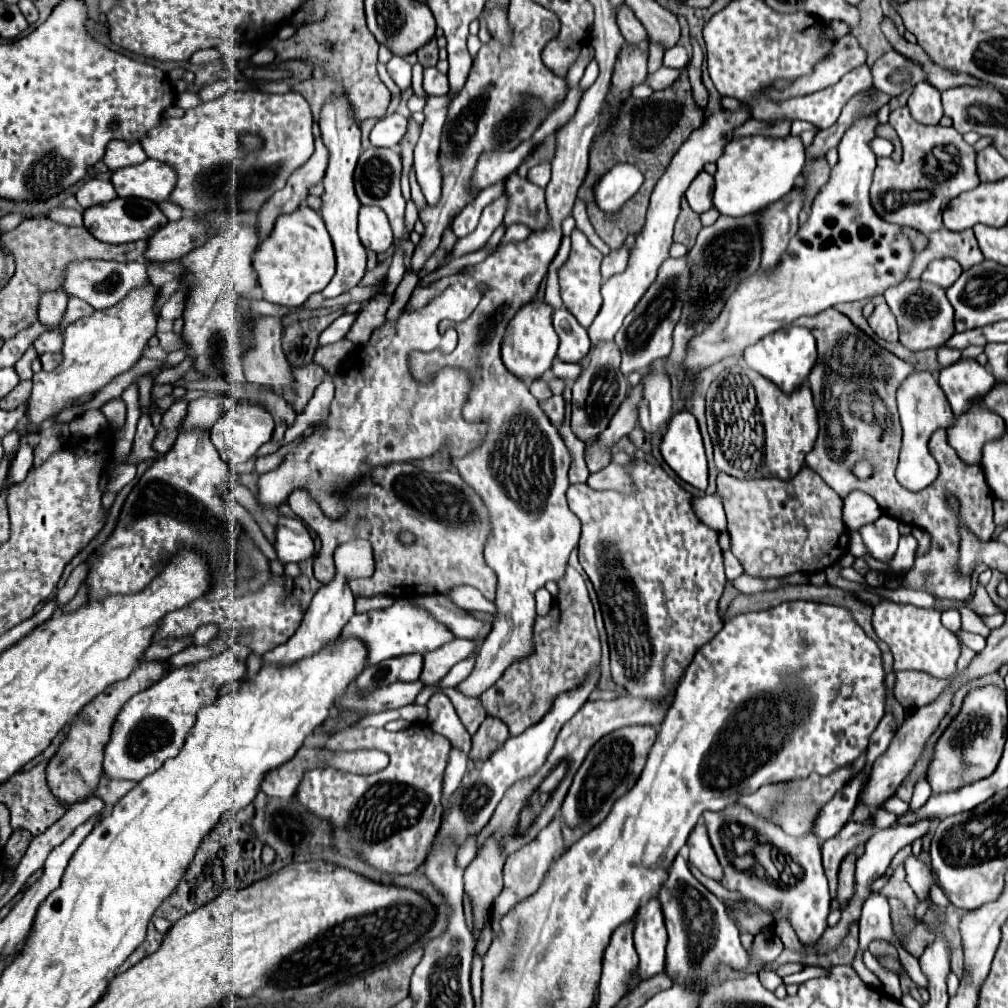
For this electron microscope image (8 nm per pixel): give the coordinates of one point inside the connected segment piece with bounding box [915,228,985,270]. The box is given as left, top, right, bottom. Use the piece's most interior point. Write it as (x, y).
(962, 246)

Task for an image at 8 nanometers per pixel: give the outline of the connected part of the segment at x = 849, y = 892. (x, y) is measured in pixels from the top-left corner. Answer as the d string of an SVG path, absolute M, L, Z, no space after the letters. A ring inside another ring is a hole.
M849 854L845 856L845 860L841 862L841 868L839 868L839 884L837 884L837 900L839 904L847 902L851 896L853 896L853 886L855 886L855 854Z

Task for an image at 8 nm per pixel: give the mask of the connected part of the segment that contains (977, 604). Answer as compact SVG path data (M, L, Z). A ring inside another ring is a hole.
M980 583L977 586L977 594L975 594L975 598L973 598L973 602L971 604L965 604L965 606L969 606L971 610L975 610L977 614L985 614L985 616L991 616L991 614L1001 614L1001 612L1005 612L1001 606L997 606L997 604L993 604L993 600L989 598L989 594L987 593L984 586Z

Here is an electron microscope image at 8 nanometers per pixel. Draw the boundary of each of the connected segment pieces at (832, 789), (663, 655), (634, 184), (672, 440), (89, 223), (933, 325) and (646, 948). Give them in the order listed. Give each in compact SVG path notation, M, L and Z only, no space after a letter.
M849 766L829 774L829 776L809 776L805 780L793 780L793 782L783 782L783 784L767 784L761 786L757 792L741 796L741 800L737 800L741 806L753 810L755 814L761 814L773 822L777 822L787 834L791 836L803 836L807 832L813 832L813 820L821 808L821 804L825 804L827 800L833 798L833 794L845 786L845 782L849 782L855 774L851 772Z
M633 458L625 470L635 484L635 494L621 496L621 492L597 492L587 484L573 484L567 490L567 502L583 524L579 562L599 596L611 650L613 682L625 688L629 696L661 704L669 698L665 664L689 664L695 652L723 628L717 604L727 578L723 552L719 548L719 532L697 518L691 504L693 496L661 466L651 466L645 460Z
M617 164L605 172L593 186L593 196L603 212L619 212L623 204L637 194L643 174L635 164Z
M677 412L661 440L661 454L669 468L687 484L707 488L707 460L697 420L691 412Z
M115 198L109 204L101 204L85 210L83 220L85 220L85 228L97 240L103 240L107 244L127 244L137 240L149 240L159 228L167 224L167 216L161 212L159 204L151 200L141 200L141 198Z
M905 278L901 284L889 288L883 296L885 296L891 312L897 318L899 342L903 346L907 346L909 350L935 348L937 344L943 344L945 340L949 340L949 336L955 334L955 328L953 328L953 306L949 304L943 288L939 288L939 286L931 284L931 282Z
M657 898L643 904L635 916L635 950L639 954L637 972L643 980L665 970L665 946L667 946L667 930L661 912L661 904Z

